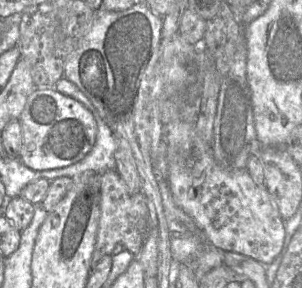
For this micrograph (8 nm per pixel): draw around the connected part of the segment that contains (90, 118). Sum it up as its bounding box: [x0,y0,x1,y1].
[18,88,97,171]

